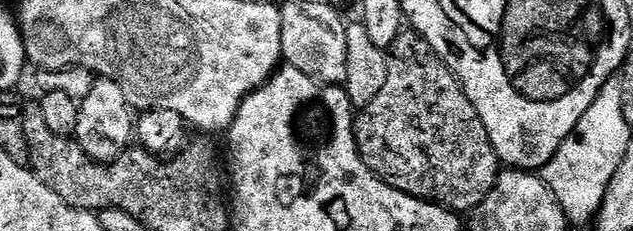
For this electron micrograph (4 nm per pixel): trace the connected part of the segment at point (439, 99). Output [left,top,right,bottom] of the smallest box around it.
[354,29,502,213]

